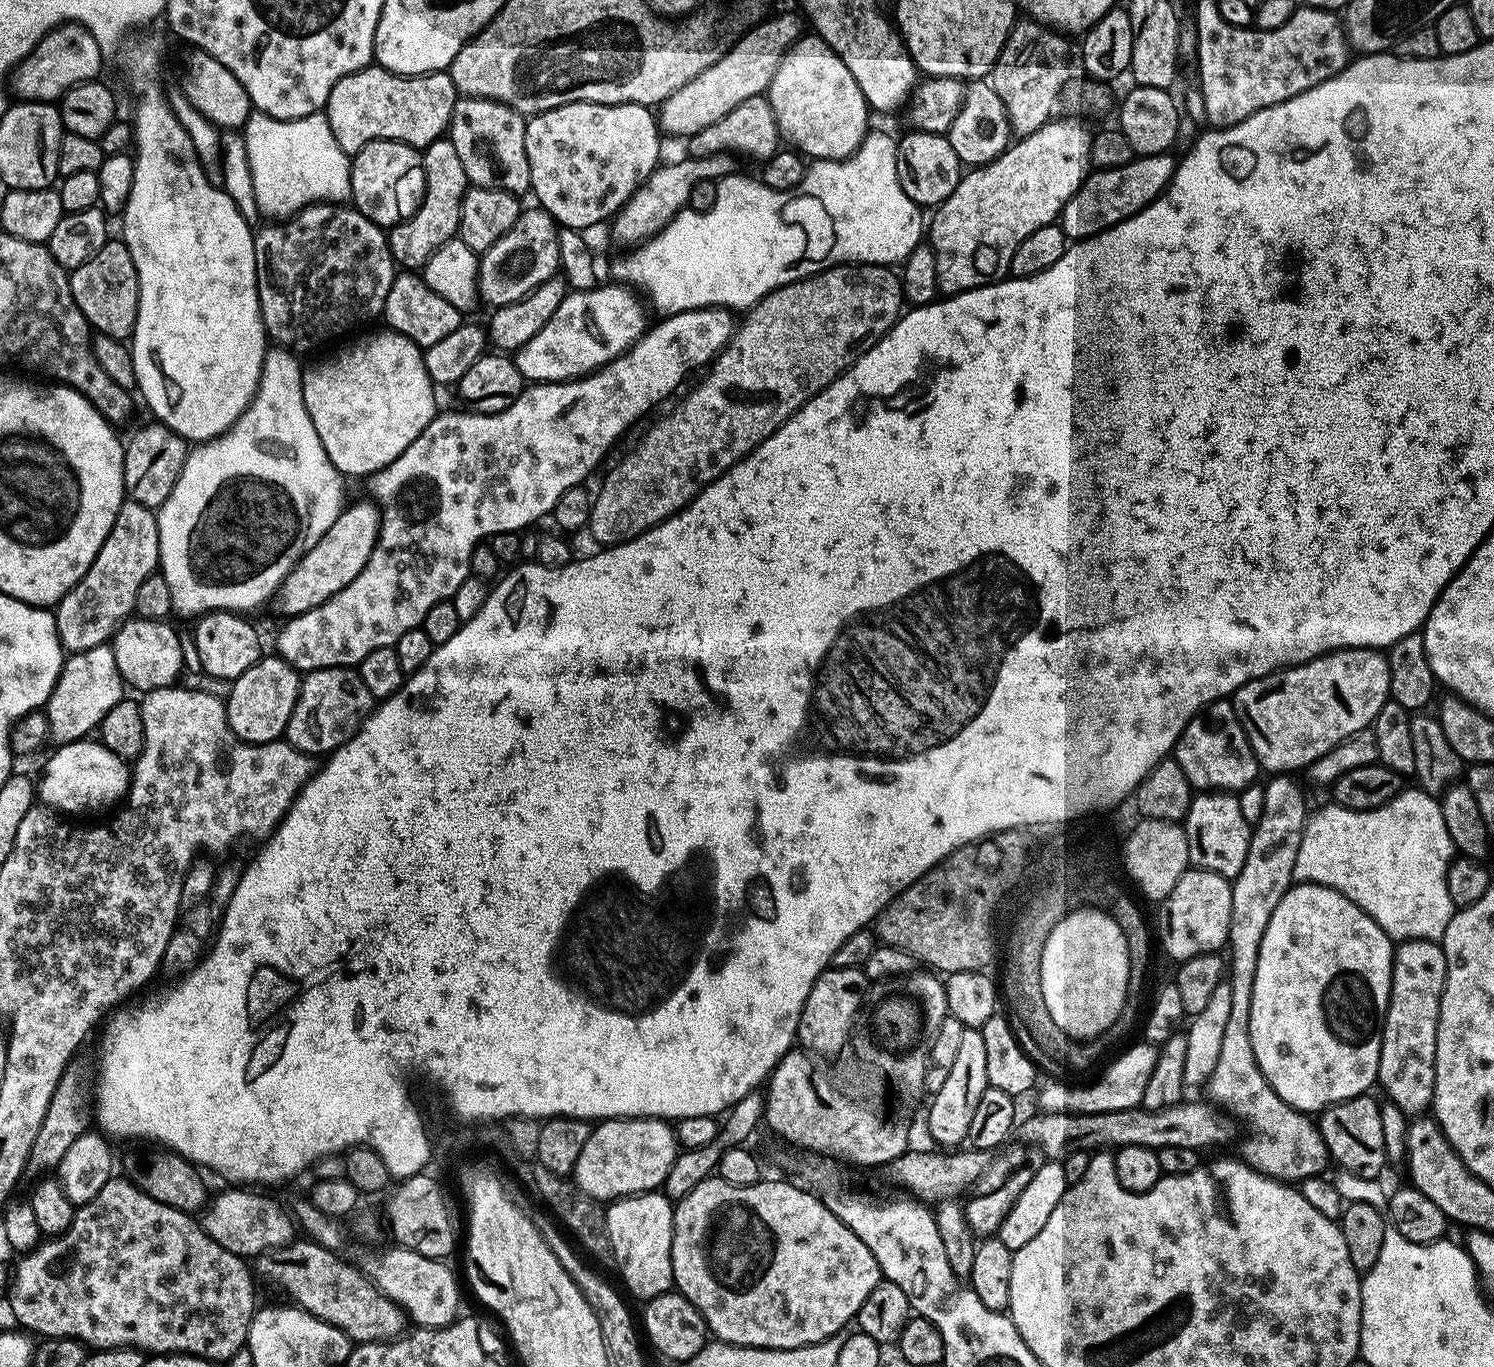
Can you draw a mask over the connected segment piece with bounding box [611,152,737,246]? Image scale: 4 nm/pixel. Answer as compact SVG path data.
M715 152L713 156L689 155L687 159L676 160L673 164L661 163L638 185L635 194L611 221L612 236L618 243L639 246L645 240L651 240L677 214L688 208L690 190L694 190L695 184L703 180L719 182L724 176L731 176L737 171L737 157L727 152Z

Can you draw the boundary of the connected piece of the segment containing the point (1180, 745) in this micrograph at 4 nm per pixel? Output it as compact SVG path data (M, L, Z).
M1228 698L1213 700L1192 717L1192 721L1184 727L1184 732L1176 742L1174 759L1182 766L1188 783L1196 790L1241 790L1257 779L1256 754L1252 751L1252 743L1248 741L1248 732L1244 729L1241 713L1235 703Z

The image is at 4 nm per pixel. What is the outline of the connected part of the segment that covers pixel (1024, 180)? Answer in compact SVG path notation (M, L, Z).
M1053 118L1047 124L1043 124L1038 130L1034 130L1034 134L1021 136L1015 142L1009 144L1007 150L998 159L990 161L989 164L973 167L961 175L954 194L950 194L950 198L946 198L943 204L935 209L936 217L933 220L931 217L930 220L930 243L932 249L936 251L936 257L938 258L938 282L940 283L941 293L968 292L972 288L981 288L983 284L994 284L997 280L1005 279L1011 273L1014 250L1018 250L1018 246L1022 246L1022 238L1030 238L1030 234L1034 234L1034 230L1042 230L1042 226L1057 223L1060 213L1063 212L1066 206L1066 202L1070 202L1070 198L1074 198L1076 191L1088 179L1090 169L1093 167L1092 155L1090 154L1092 133L1093 129L1091 127L1087 128L1080 120L1059 120L1059 118Z

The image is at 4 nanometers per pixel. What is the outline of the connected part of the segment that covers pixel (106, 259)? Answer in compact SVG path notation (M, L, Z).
M109 239L108 243L102 246L102 250L94 254L94 258L71 269L70 279L74 302L78 302L89 325L101 336L113 336L116 340L127 341L136 325L140 283L132 255L123 239Z

